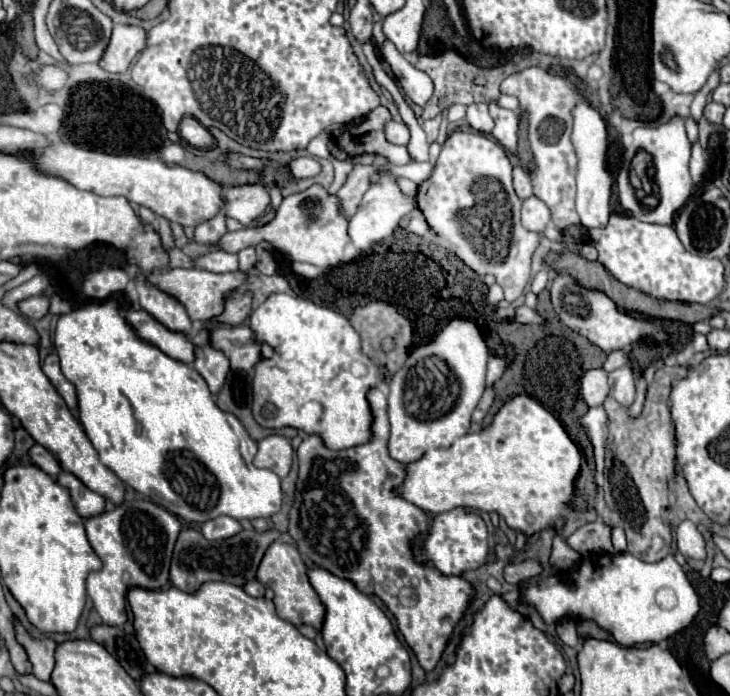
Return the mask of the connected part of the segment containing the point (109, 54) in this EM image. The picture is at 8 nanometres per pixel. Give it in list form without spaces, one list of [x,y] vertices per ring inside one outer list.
[[[116,24],[100,66],[108,72],[124,72],[146,46],[146,30],[134,24]]]

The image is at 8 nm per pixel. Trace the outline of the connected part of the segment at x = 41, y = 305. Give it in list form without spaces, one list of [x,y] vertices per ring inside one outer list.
[[[40,294],[40,296],[20,300],[18,310],[30,320],[40,320],[44,314],[48,314],[48,304],[50,304],[50,298],[46,294]]]

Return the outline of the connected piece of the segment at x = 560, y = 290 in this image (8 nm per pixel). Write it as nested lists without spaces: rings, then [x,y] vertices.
[[[558,274],[554,278],[550,294],[552,294],[552,306],[554,306],[556,314],[558,314],[558,318],[568,328],[572,328],[580,336],[588,338],[604,354],[610,354],[614,350],[630,352],[644,338],[650,338],[654,342],[666,342],[668,340],[668,334],[660,326],[656,326],[652,320],[636,320],[636,318],[620,312],[616,308],[616,304],[606,294],[586,290],[586,288],[578,286],[576,280],[572,276],[568,276],[568,274]]]

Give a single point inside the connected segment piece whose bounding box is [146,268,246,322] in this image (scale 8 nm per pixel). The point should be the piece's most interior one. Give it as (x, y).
(202, 293)

